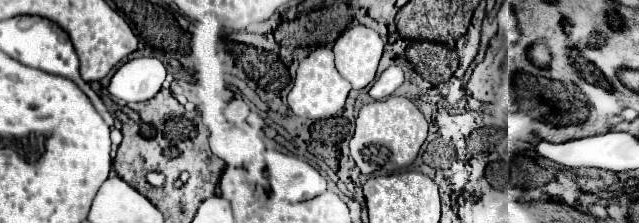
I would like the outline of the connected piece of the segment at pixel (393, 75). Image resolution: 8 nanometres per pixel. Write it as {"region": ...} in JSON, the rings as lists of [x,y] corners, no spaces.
{"region":[[[389,66],[369,88],[369,96],[373,100],[383,100],[391,96],[403,84],[403,70],[399,66]]]}

